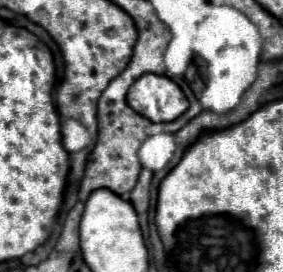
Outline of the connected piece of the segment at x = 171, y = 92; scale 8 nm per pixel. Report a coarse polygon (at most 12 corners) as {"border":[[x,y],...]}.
{"border":[[144,74],[128,104],[152,122],[172,122],[188,100],[168,76]]}

